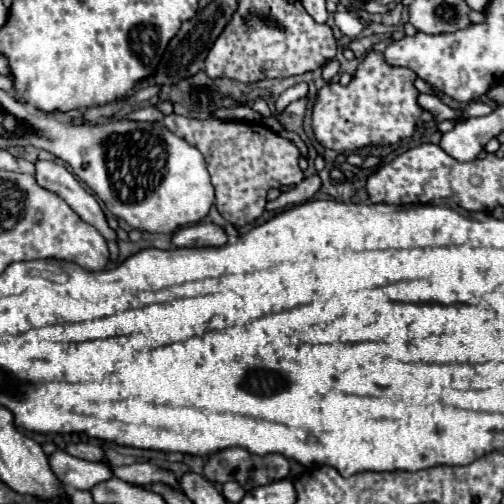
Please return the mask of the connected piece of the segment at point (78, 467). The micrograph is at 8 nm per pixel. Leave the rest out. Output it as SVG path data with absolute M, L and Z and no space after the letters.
M56 450L54 454L50 454L48 464L64 486L70 486L76 490L90 490L100 480L112 478L112 470L108 466L100 462L74 458L62 450Z

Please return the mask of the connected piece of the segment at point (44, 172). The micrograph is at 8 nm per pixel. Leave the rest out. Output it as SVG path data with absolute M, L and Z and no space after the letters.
M36 162L36 180L40 186L62 196L70 208L88 224L92 224L106 240L116 240L116 232L108 226L106 214L92 194L88 194L78 180L56 162Z

